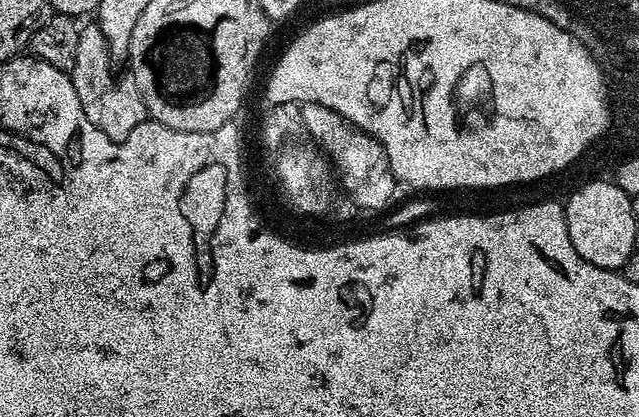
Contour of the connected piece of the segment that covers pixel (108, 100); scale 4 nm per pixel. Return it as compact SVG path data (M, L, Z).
M91 22L91 25L88 28L84 27L79 34L77 58L73 58L73 66L69 73L73 82L73 90L77 90L77 99L81 102L81 110L85 110L85 118L89 118L89 122L93 122L93 126L97 126L101 134L109 134L109 138L114 140L123 140L129 134L129 130L137 130L137 126L141 126L141 122L145 122L149 117L145 102L139 91L135 89L134 83L118 84L111 65L113 65L113 59L111 51L107 49L105 34L101 34L98 23Z

